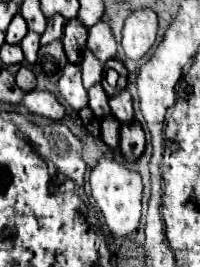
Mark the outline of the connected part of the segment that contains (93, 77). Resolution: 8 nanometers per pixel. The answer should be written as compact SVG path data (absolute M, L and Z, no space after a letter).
M88 48L84 50L80 68L82 68L82 78L84 78L84 88L90 88L90 86L102 82L104 68L102 68L102 62L92 54L92 50L88 50Z

